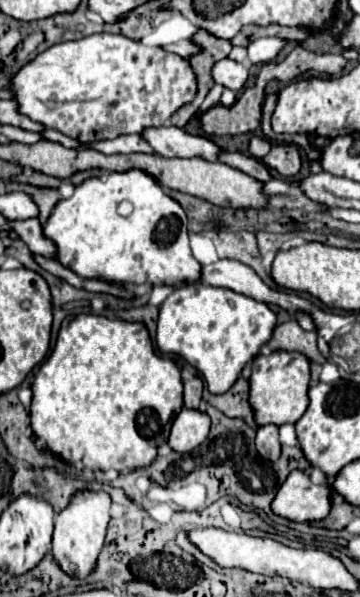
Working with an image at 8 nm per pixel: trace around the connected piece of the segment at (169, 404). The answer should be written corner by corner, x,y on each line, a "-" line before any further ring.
78,314
74,318
66,318
62,322
62,328
58,332
56,338
56,346
52,350
52,354
48,356
48,360
42,362
42,366
36,372
36,380
32,382
32,408
30,408
30,418
32,418
32,430
34,434
44,440
48,444
48,448
54,454
60,454
66,462
78,462
82,460
84,466
92,468
92,470
124,470
124,468
144,468
148,466
156,454
158,454
158,446
162,444
162,434
164,434
164,442
168,440
170,434
170,426
174,416
178,414
178,410
182,410
184,402
182,402
182,378
180,378
180,370
176,366
176,362
170,356
162,356
156,354
152,340
150,340
150,332
142,322
126,322
120,318
106,318
106,316
96,316
96,314

